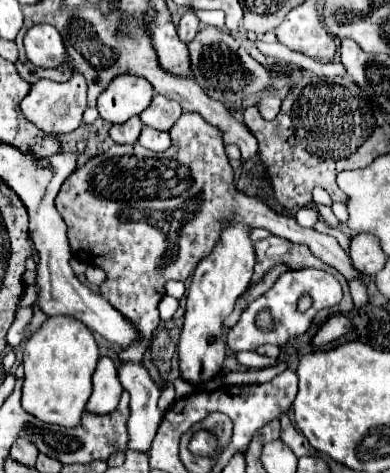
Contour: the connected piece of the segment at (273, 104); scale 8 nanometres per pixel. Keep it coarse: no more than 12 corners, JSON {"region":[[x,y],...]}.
{"region":[[267,97],[259,105],[265,119],[275,119],[281,97]]}

